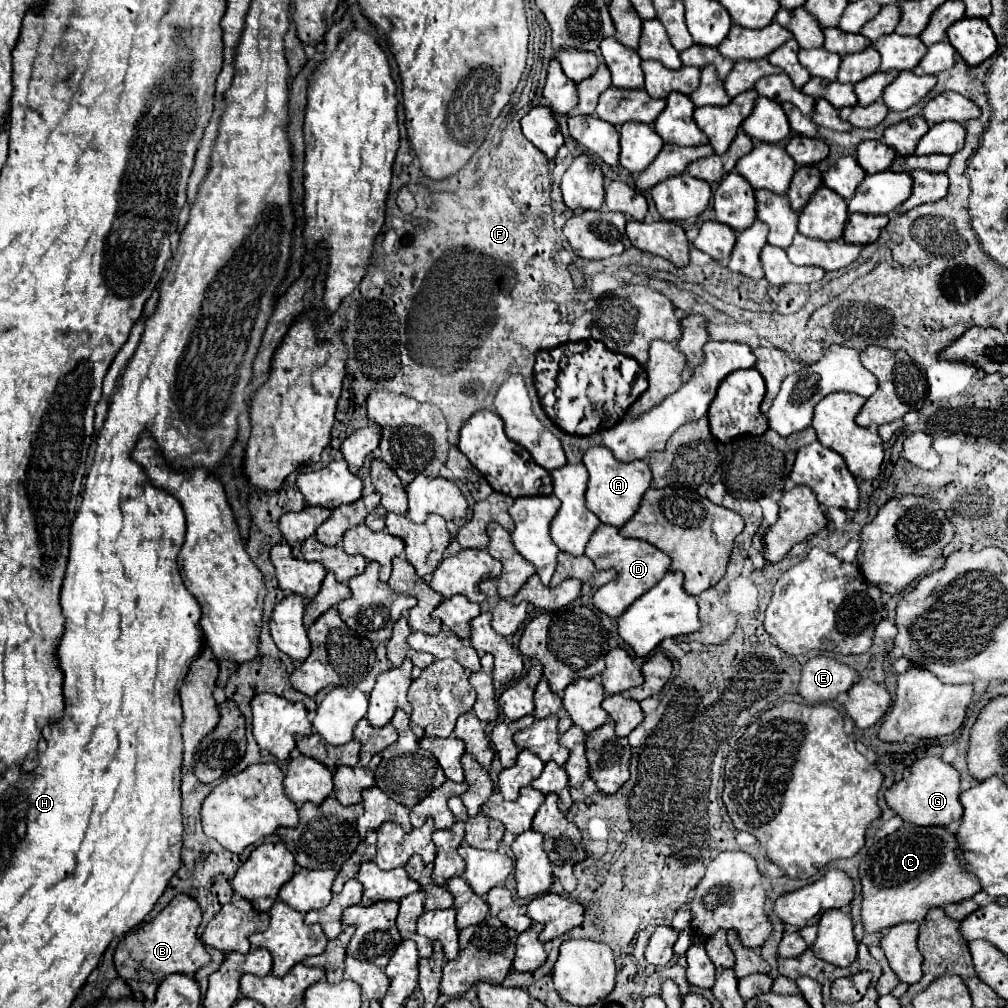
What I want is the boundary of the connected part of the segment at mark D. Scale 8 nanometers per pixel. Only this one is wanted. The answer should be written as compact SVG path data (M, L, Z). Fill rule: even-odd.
M604 524L598 528L598 532L592 534L592 540L588 542L586 548L586 556L592 558L596 568L614 568L618 572L618 576L612 582L604 584L592 598L594 606L612 618L618 618L620 612L624 612L634 604L634 600L638 600L652 586L656 586L670 568L670 558L664 552L660 552L656 546L644 540L624 538L618 534L614 526L604 526Z

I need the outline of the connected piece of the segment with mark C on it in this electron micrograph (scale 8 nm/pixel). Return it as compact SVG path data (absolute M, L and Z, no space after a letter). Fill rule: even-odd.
M902 826L892 836L878 840L868 856L860 862L860 880L862 880L862 922L864 930L880 932L884 928L892 928L902 922L924 922L926 912L930 908L944 906L948 902L960 902L972 898L982 890L980 880L966 870L966 866L958 858L960 842L954 832L946 826Z

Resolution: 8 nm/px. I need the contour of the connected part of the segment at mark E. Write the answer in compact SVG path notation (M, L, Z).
M814 656L802 666L800 696L804 696L808 704L836 700L840 694L846 694L856 680L860 680L856 668L830 656Z

